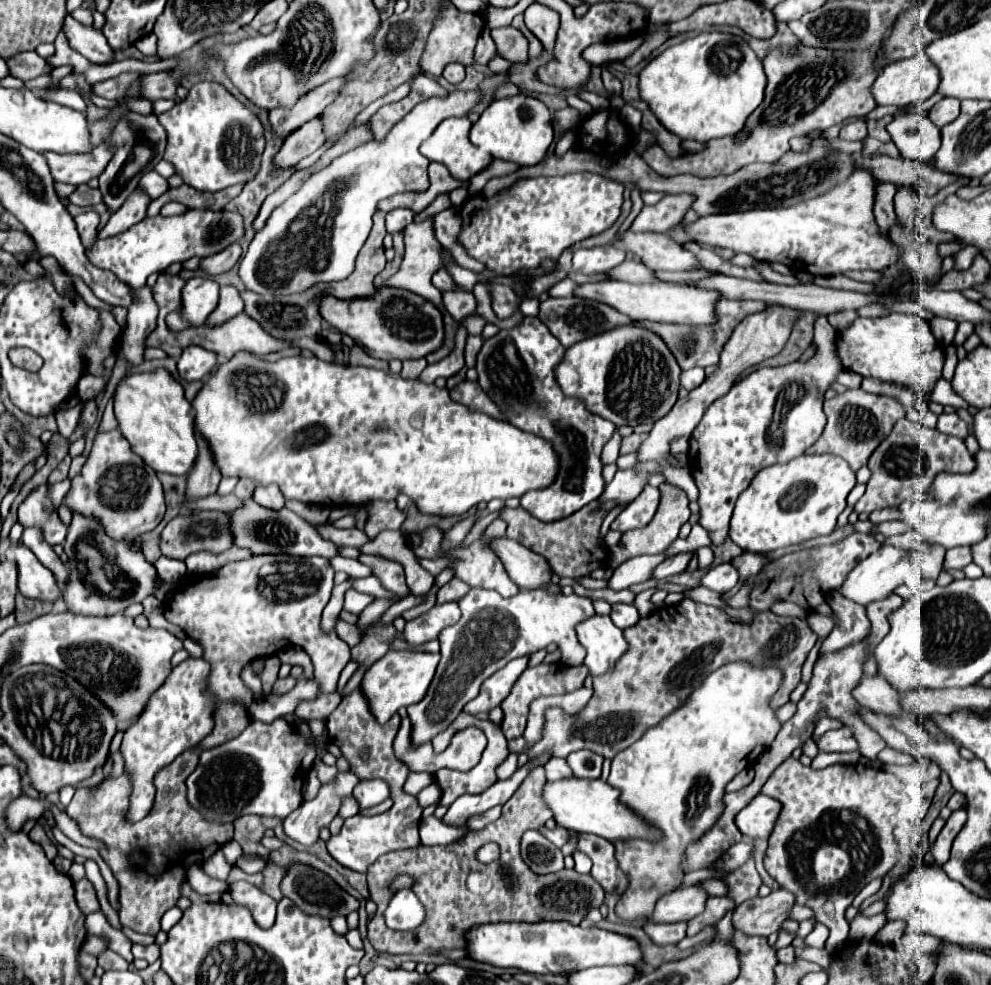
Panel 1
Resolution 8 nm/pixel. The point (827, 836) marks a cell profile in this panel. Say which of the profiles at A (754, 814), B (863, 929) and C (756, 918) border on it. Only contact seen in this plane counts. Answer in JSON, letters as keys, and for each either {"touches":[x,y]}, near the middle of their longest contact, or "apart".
{"A":{"touches":[778,812]},"B":{"touches":[849,931]},"C":{"touches":[790,891]}}

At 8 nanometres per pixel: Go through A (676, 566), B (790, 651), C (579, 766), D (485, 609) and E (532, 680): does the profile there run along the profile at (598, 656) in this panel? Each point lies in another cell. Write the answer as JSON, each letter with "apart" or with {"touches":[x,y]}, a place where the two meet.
{"A":"apart","B":{"touches":[620,658]},"C":"apart","D":{"touches":[577,637]},"E":{"touches":[586,667]}}

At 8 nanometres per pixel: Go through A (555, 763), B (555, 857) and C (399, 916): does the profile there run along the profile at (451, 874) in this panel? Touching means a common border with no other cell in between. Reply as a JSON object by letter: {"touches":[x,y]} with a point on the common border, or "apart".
{"A":{"touches":[545,773]},"B":{"touches":[525,862]},"C":{"touches":[401,929]}}

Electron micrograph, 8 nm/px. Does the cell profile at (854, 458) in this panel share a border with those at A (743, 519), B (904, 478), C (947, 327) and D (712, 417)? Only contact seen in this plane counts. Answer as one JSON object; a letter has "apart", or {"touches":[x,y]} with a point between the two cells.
{"A":{"touches":[833,454]},"B":{"touches":[883,439]},"C":"apart","D":{"touches":[824,426]}}

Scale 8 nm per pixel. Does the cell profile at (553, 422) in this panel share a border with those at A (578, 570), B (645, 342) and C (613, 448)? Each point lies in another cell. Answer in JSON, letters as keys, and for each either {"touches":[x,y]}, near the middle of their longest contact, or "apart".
{"A":{"touches":[558,518]},"B":{"touches":[578,396]},"C":{"touches":[603,448]}}

